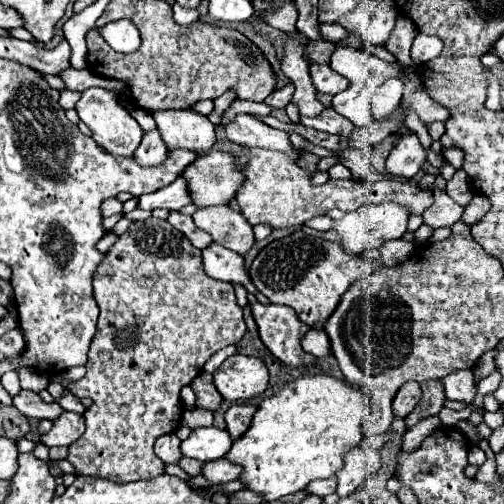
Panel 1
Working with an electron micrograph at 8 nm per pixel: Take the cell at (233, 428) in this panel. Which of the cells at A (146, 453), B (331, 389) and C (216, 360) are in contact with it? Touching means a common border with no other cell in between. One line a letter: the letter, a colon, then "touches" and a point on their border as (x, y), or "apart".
A: apart
B: touches (249, 425)
C: apart

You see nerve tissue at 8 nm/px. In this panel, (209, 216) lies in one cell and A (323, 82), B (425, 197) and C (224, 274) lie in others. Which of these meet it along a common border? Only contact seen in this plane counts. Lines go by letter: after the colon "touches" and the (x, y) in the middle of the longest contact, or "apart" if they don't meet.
A: apart
B: touches (245, 219)
C: touches (228, 248)

